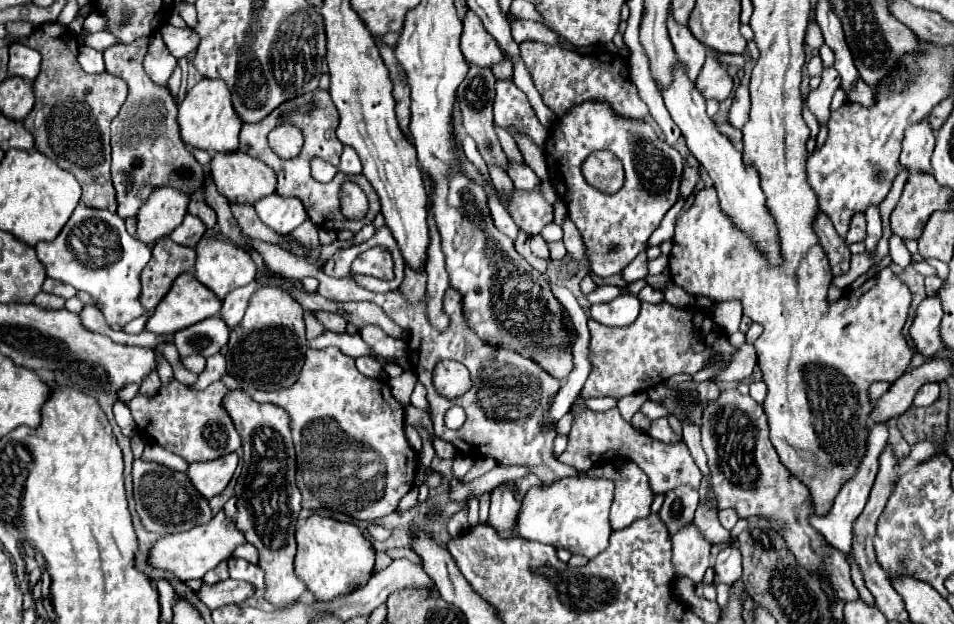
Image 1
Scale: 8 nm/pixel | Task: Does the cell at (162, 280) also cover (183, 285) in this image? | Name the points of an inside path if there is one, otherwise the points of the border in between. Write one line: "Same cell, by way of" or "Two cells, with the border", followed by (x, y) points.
Two cells, with the border (148, 314), (156, 309), (156, 306), (164, 299), (164, 296), (170, 291), (174, 280), (180, 274), (187, 271), (195, 273)

